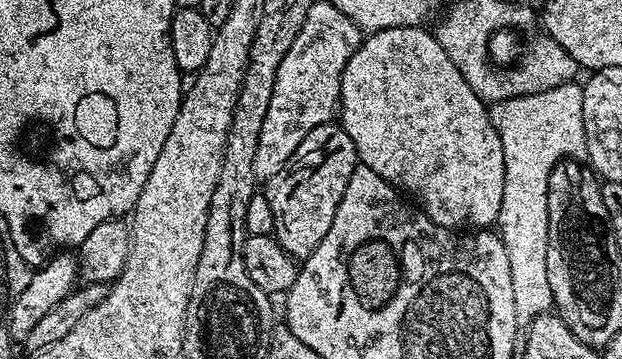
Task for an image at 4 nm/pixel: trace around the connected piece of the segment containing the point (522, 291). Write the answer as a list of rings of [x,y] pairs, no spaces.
[[[572,81],[541,93],[509,97],[489,107],[491,124],[497,129],[497,137],[501,137],[501,153],[505,153],[505,193],[501,197],[497,234],[505,245],[505,253],[509,253],[515,317],[523,325],[538,315],[548,314],[553,307],[546,277],[549,175],[563,159],[586,160],[582,100],[582,86]]]

